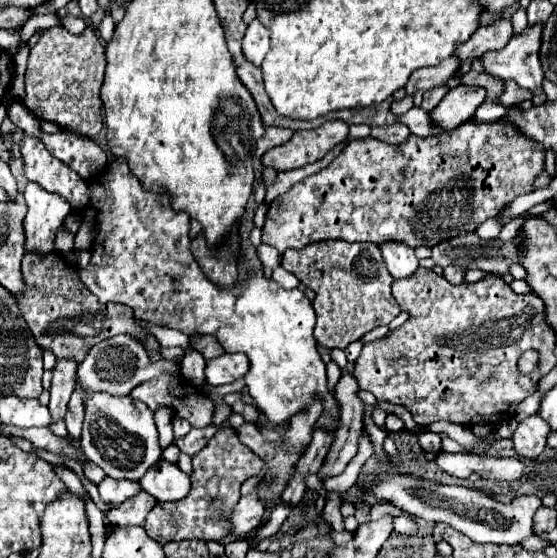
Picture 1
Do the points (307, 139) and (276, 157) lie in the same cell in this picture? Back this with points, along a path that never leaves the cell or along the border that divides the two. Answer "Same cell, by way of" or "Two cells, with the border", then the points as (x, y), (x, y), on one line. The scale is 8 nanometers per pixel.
Same cell, by way of (294, 154)

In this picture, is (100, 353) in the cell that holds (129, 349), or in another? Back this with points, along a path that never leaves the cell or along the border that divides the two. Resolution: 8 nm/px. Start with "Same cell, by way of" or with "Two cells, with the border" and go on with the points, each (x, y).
Same cell, by way of (117, 361)

